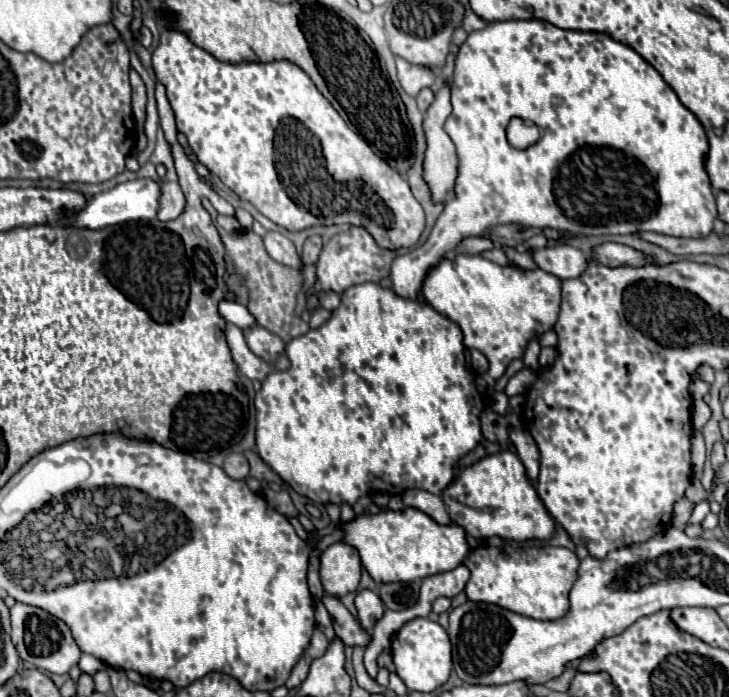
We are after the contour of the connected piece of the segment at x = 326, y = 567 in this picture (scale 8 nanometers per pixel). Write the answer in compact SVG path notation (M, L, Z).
M345 542L331 544L321 554L319 576L323 590L335 598L343 598L349 592L355 592L361 578L361 558L357 550Z

